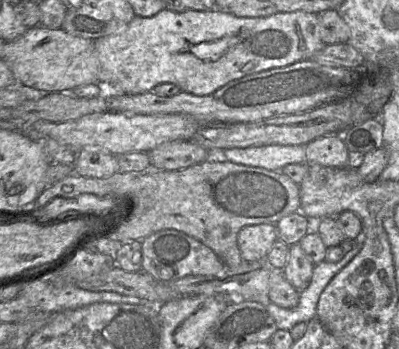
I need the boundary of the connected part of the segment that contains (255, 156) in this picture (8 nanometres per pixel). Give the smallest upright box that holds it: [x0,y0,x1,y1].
[224,145,306,171]

